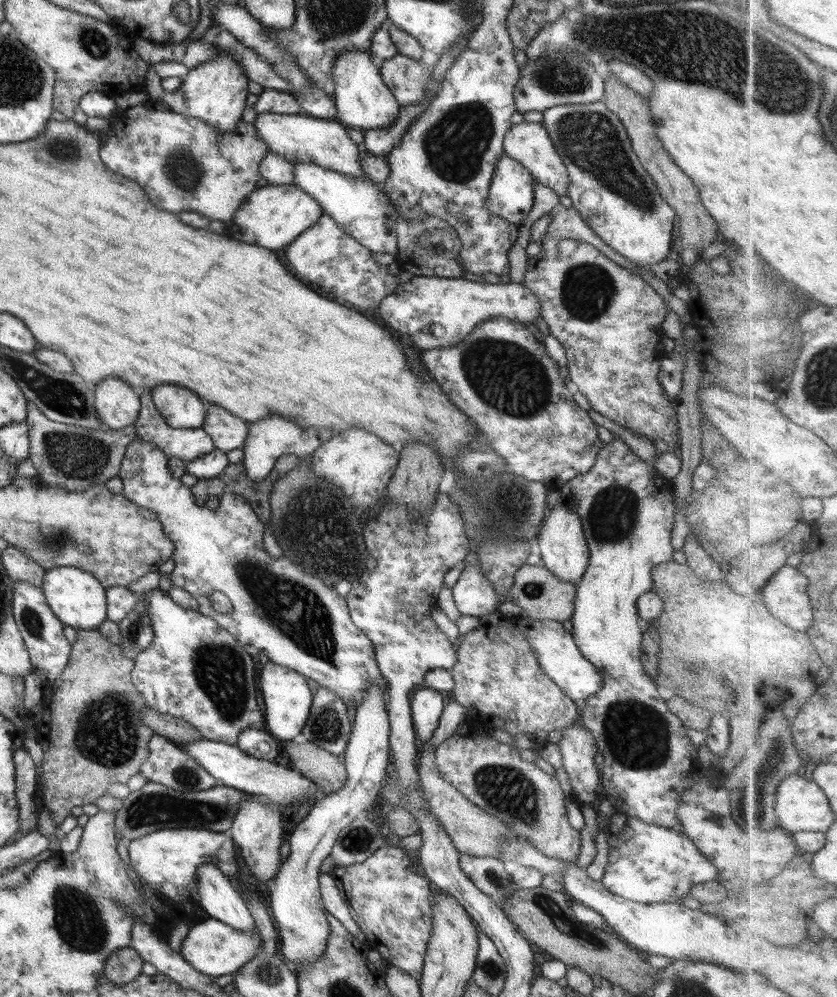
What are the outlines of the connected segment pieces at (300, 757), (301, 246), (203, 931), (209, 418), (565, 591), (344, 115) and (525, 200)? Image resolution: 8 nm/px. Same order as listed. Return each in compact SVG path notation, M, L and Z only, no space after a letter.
M285 741L284 752L290 758L290 765L314 781L323 796L335 793L348 781L342 757L327 752L313 742L297 744L294 741Z
M326 214L288 245L284 258L292 274L306 286L342 306L359 308L362 312L378 310L380 301L394 292L400 283L396 276L388 273L388 266L382 266L373 259L371 250L343 232Z
M210 917L190 926L188 934L182 940L179 953L198 972L218 977L240 971L259 952L260 943L262 938L256 927L252 932L240 932Z
M211 404L206 412L204 424L202 424L201 427L211 436L215 448L227 453L230 452L230 450L236 450L236 448L241 448L243 446L248 436L248 426L249 423L235 417L230 411L216 404Z
M543 564L524 565L514 574L514 584L508 590L508 601L512 601L524 609L524 614L541 621L570 620L574 614L576 583L562 581L548 571Z
M341 51L332 63L336 119L347 128L370 130L390 127L400 115L400 105L380 76L380 64L368 51Z
M503 154L496 163L486 198L489 212L519 225L533 208L536 183L528 169Z

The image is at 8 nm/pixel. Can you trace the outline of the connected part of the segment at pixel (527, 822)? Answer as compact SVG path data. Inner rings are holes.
M455 733L436 749L435 768L470 802L508 824L522 840L526 840L550 858L575 862L581 848L581 836L570 825L566 814L565 795L556 776L522 760L520 751L500 744L486 734Z

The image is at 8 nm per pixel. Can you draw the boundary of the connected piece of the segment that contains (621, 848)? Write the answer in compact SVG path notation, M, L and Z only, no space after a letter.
M617 809L606 826L608 835L608 863L601 883L622 898L650 903L682 903L688 891L700 882L717 880L718 869L711 863L694 841L678 831L654 824L645 824L636 816Z

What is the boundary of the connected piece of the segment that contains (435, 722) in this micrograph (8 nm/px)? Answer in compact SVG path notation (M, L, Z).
M416 688L410 698L411 720L419 745L428 742L439 726L444 711L444 696L437 690Z

